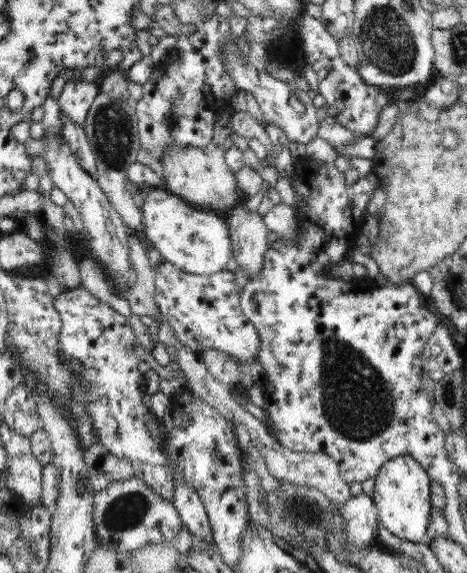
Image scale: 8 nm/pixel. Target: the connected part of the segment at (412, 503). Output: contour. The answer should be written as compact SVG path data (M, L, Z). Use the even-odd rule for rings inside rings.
M395 456L382 464L368 484L377 510L377 520L398 538L413 543L427 541L426 531L438 492L426 468L410 456Z

